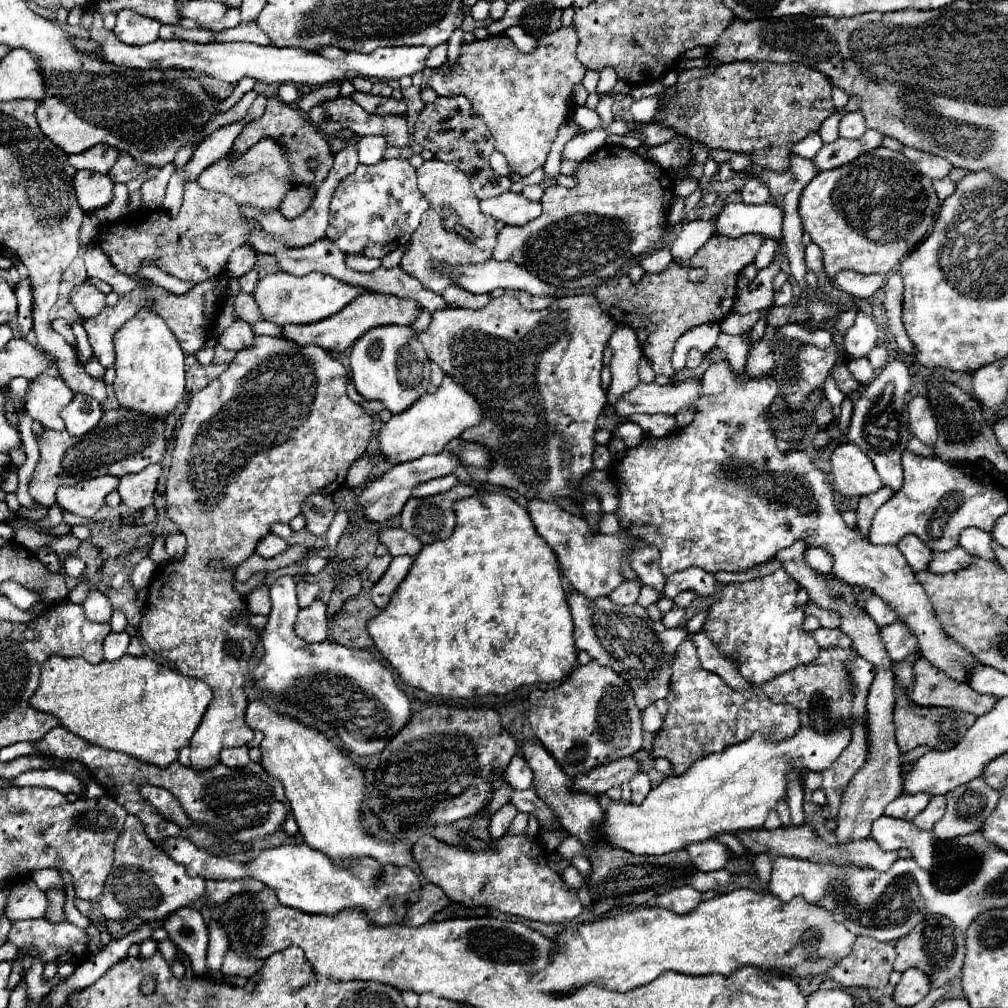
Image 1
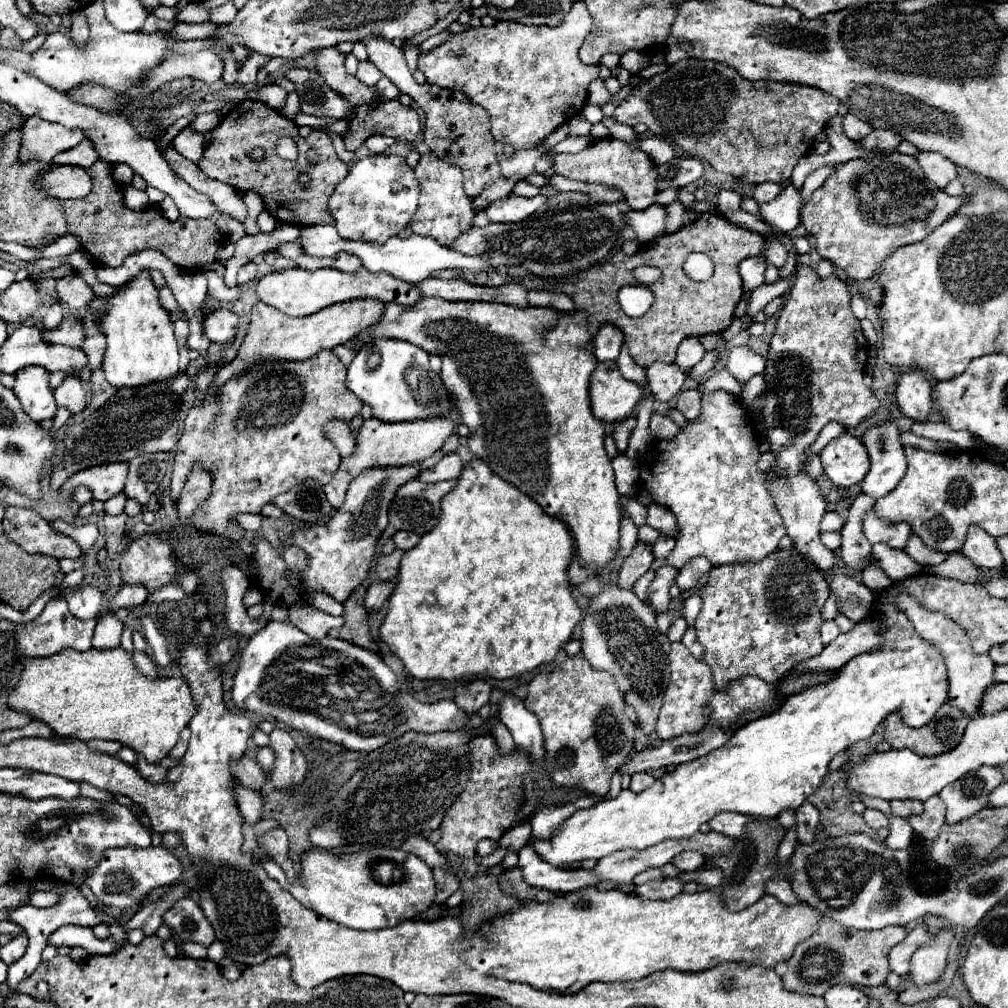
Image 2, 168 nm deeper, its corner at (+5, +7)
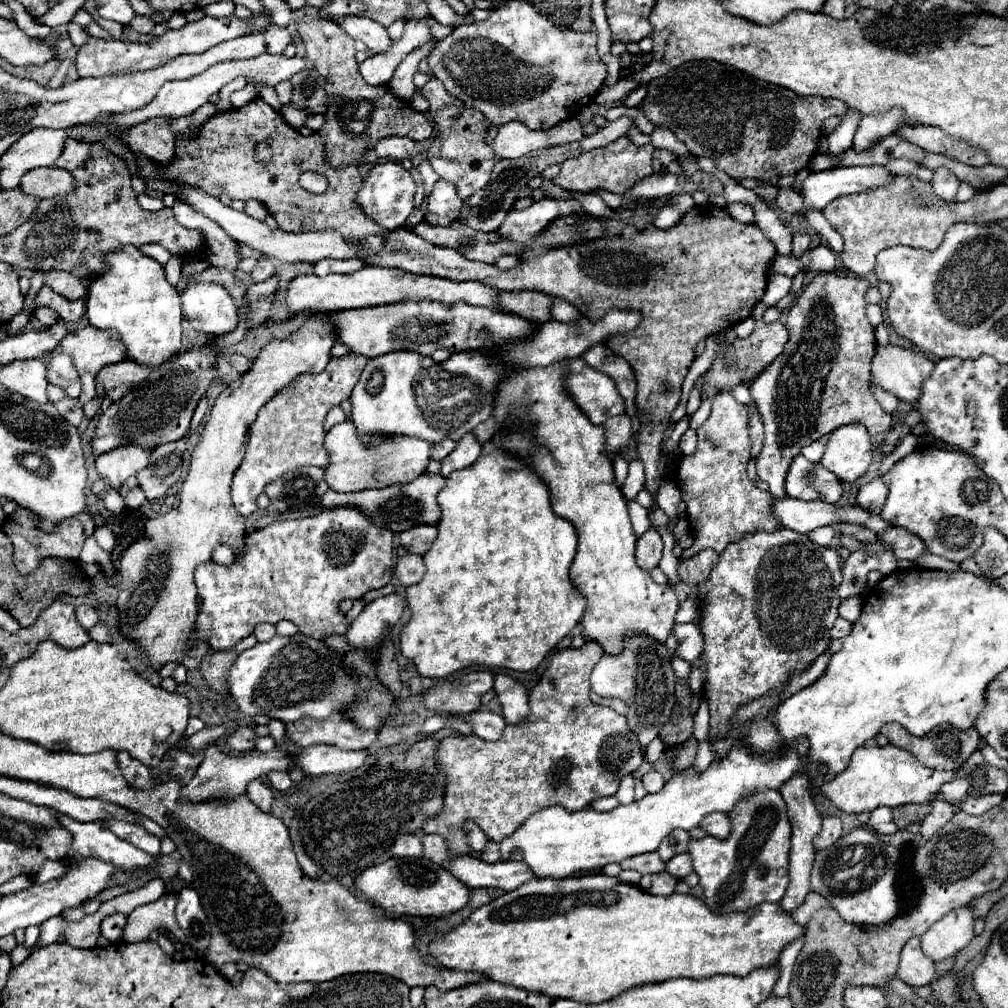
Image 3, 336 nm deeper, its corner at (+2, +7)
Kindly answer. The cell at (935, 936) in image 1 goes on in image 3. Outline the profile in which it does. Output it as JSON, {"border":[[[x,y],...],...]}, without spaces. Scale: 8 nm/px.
{"border":[[[912,937],[904,945],[896,977],[908,983],[910,987],[930,985],[935,980],[935,964],[923,953],[920,939]]]}

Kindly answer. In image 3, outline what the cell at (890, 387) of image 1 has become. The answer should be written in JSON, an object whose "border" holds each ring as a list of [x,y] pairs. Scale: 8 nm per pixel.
{"border":[[[876,477],[874,481],[870,481],[868,485],[864,485],[858,495],[856,495],[856,505],[874,513],[874,515],[880,515],[884,503],[886,503],[886,495],[888,495],[888,487],[886,483]]]}

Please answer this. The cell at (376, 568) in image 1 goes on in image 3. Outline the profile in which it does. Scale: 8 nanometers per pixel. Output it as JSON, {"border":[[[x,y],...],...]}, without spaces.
{"border":[[[414,553],[400,557],[398,563],[396,563],[396,569],[394,569],[396,579],[406,587],[418,583],[424,573],[426,573],[426,567],[424,567],[422,555],[414,555]]]}

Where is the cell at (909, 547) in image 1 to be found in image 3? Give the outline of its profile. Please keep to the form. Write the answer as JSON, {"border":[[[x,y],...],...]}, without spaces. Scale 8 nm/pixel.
{"border":[[[772,497],[772,515],[798,533],[810,533],[820,525],[834,525],[834,521],[852,521],[866,525],[870,531],[880,533],[890,525],[884,523],[880,515],[870,515],[860,507],[828,507],[828,503],[820,501],[796,501],[792,497]]]}

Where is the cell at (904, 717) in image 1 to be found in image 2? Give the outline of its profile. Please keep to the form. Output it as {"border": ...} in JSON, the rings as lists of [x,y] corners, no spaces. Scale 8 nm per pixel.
{"border":[[[943,705],[935,717],[923,727],[909,727],[899,713],[885,719],[885,741],[893,749],[911,749],[919,755],[939,755],[953,749],[969,723],[965,711],[957,711],[955,717],[947,715],[947,705]]]}

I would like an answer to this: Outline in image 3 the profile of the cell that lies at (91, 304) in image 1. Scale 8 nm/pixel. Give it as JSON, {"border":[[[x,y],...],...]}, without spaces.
{"border":[[[46,271],[44,273],[44,283],[50,289],[54,289],[56,293],[60,293],[62,297],[72,299],[72,301],[82,299],[88,293],[86,285],[78,277],[74,277],[72,273],[66,273],[66,271]]]}

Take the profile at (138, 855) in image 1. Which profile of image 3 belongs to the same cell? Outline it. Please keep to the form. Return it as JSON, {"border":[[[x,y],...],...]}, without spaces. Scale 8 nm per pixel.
{"border":[[[56,813],[56,819],[74,837],[70,851],[66,853],[70,861],[96,855],[98,859],[114,863],[116,869],[122,871],[134,867],[148,871],[156,863],[156,857],[132,847],[128,841],[116,837],[108,827],[102,827],[100,823],[80,823],[64,813]]]}

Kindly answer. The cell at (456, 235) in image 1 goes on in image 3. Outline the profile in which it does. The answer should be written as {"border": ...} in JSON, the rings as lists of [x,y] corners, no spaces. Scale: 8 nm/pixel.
{"border":[[[438,179],[426,203],[428,203],[428,211],[424,219],[434,227],[450,227],[454,221],[458,221],[462,199],[458,197],[456,187],[452,183]]]}

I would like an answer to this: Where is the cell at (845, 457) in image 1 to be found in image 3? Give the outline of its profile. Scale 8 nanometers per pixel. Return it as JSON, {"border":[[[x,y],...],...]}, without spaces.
{"border":[[[848,423],[848,425],[842,425],[836,431],[832,431],[830,441],[826,445],[826,451],[824,451],[820,463],[828,471],[836,473],[838,479],[844,481],[844,483],[852,483],[858,477],[862,477],[868,471],[870,463],[872,463],[872,443],[870,443],[868,429],[862,423]]]}

